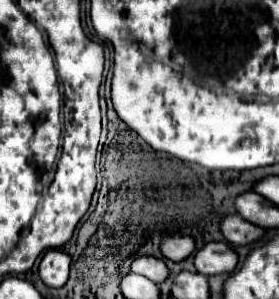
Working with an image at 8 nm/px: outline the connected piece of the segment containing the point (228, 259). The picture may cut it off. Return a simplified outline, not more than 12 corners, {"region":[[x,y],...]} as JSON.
{"region":[[226,242],[196,252],[200,274],[230,274],[238,254]]}

